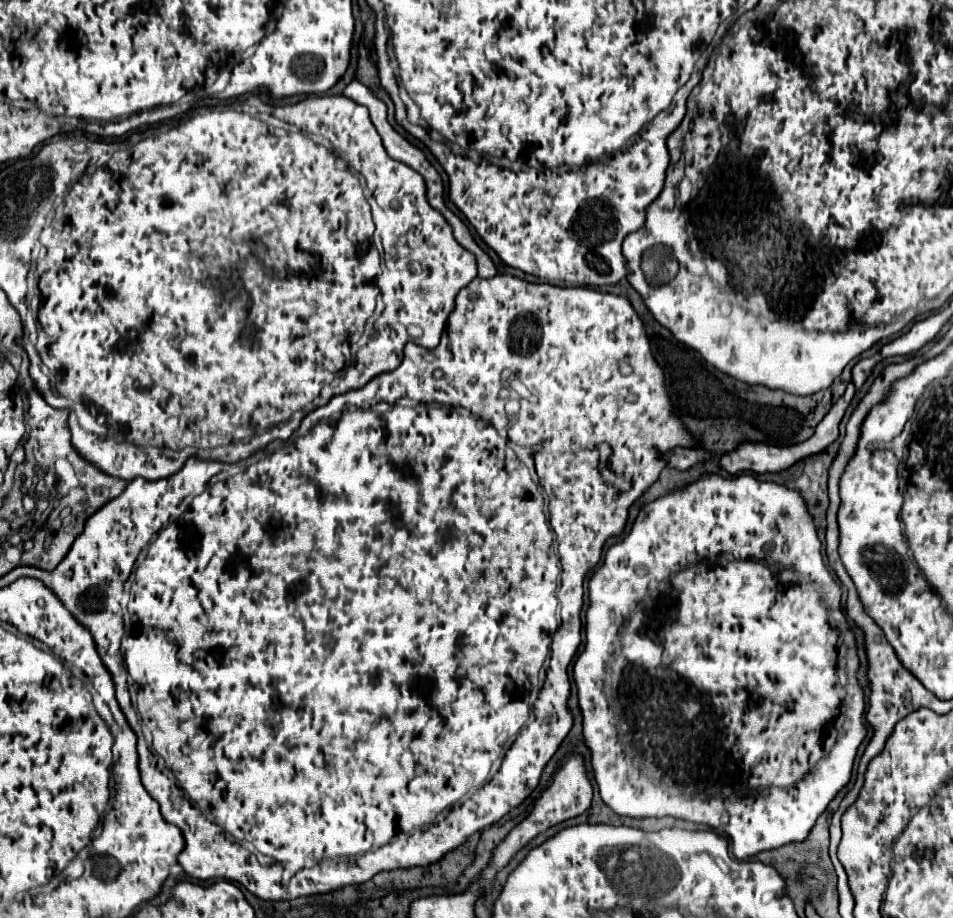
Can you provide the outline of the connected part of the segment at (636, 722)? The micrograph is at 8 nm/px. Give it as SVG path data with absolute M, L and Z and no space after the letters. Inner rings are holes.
M704 476L698 482L682 490L662 496L650 502L640 512L630 534L622 542L610 546L610 550L606 552L604 566L590 578L588 590L590 590L592 606L586 610L586 648L578 656L572 676L578 686L578 702L584 714L584 738L586 738L586 746L592 752L590 762L594 768L594 778L596 778L602 800L616 814L630 816L630 818L676 816L676 818L684 818L690 822L708 824L716 832L726 834L732 840L732 850L736 858L748 858L764 850L780 848L788 842L804 840L808 832L812 830L820 812L824 812L830 800L836 796L836 792L850 782L856 750L866 736L864 720L862 720L864 694L862 690L856 690L858 686L854 678L856 646L854 646L854 636L850 632L848 620L840 610L840 586L836 584L836 580L824 566L820 548L822 544L816 536L812 516L808 514L802 496L794 490L776 486L772 482L758 482L752 476L738 476L730 480L722 476ZM668 580L672 580L670 598L654 598L654 602L648 600L650 594ZM640 602L644 604L644 610L634 612L640 606ZM628 614L630 614L628 628L622 634L622 654L616 656L616 666L614 666L616 686L610 688L610 702L614 708L612 712L608 706L606 694L604 694L606 666L614 658L612 652L616 650L616 655L619 652L620 632L622 632L624 620ZM624 752L628 754L628 760L646 760L648 776L636 770L632 762L626 760ZM770 786L778 786L778 788L794 786L794 794L758 794L758 790L770 788ZM722 808L730 810L730 820L726 826L720 820Z

